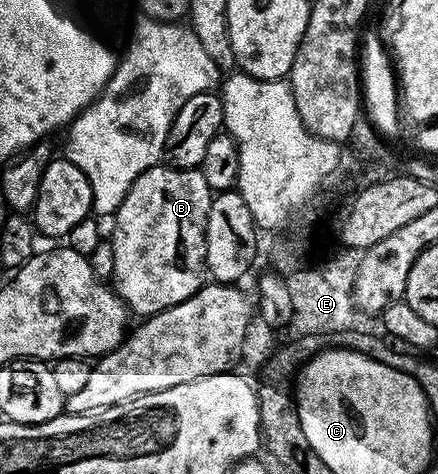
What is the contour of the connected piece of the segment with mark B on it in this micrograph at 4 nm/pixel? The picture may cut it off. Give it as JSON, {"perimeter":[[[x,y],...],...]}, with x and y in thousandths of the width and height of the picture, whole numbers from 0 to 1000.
{"perimeter":[[[358,348],[317,369],[297,407],[260,456],[251,511],[260,525],[260,612],[281,631],[304,667],[336,669],[388,652],[445,622],[470,595],[466,559],[466,494],[475,473],[489,405],[470,390],[454,357],[413,357],[390,348]]]}

